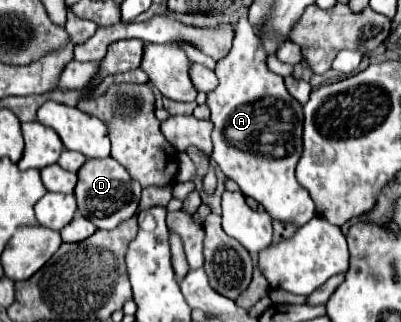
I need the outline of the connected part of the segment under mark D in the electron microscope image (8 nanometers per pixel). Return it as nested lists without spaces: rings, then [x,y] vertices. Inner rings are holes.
[[[113,157],[107,159],[87,159],[85,165],[77,171],[77,187],[75,187],[75,197],[77,197],[77,209],[83,217],[87,217],[97,229],[115,229],[123,219],[129,219],[135,215],[137,205],[139,205],[139,197],[141,197],[141,185],[135,183],[129,175],[127,169],[117,163]]]

